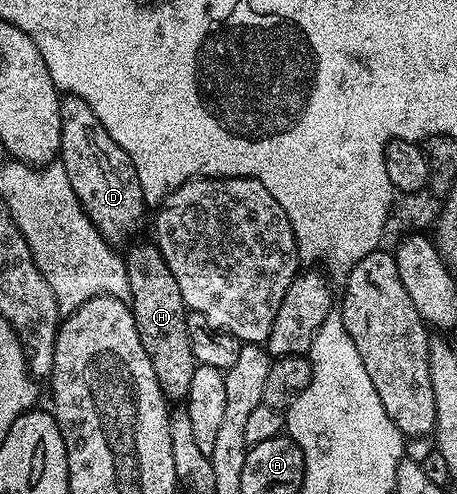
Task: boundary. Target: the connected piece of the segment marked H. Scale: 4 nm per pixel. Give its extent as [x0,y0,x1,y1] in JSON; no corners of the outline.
[125,244,196,402]

